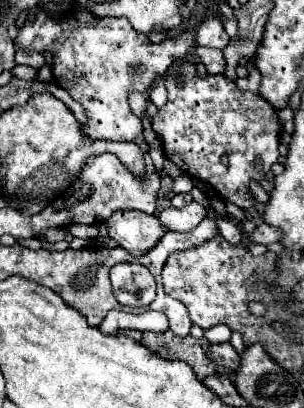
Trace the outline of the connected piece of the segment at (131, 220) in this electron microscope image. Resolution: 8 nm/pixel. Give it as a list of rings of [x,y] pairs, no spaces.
[[[117,211],[113,213],[113,217],[109,217],[107,225],[109,237],[135,257],[149,253],[157,245],[157,241],[169,231],[155,215],[137,211]]]

